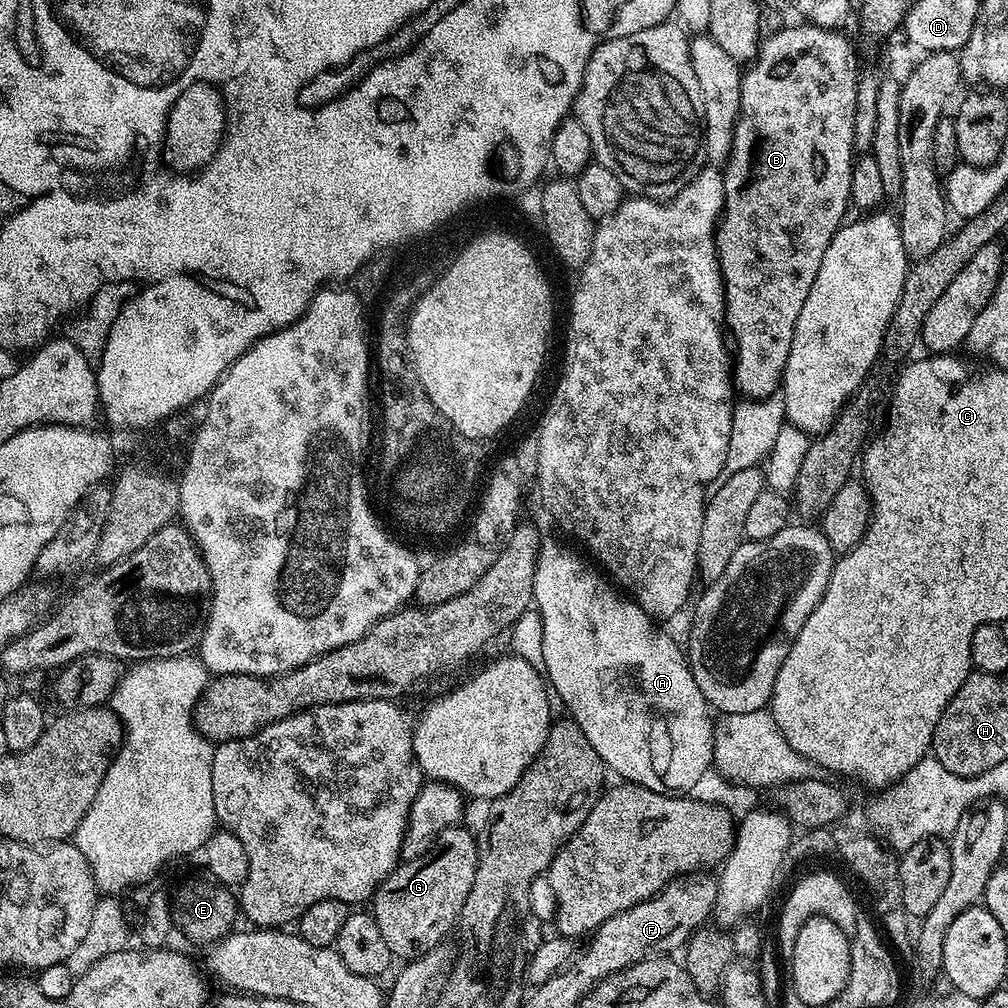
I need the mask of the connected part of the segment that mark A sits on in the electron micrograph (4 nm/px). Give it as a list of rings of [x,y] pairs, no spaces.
[[[545,539],[541,543],[540,553],[536,559],[532,598],[534,608],[541,616],[539,647],[540,658],[543,661],[543,675],[546,677],[555,699],[557,696],[568,707],[567,715],[575,720],[576,725],[582,730],[582,734],[586,734],[586,742],[590,742],[590,746],[594,746],[598,758],[602,758],[605,769],[612,771],[613,768],[620,775],[617,777],[621,781],[629,784],[640,784],[643,788],[649,788],[655,792],[663,792],[665,794],[691,793],[688,791],[703,778],[704,771],[713,767],[712,730],[714,727],[714,716],[708,707],[702,690],[698,690],[698,682],[694,682],[694,674],[688,669],[685,653],[682,651],[681,645],[679,648],[662,629],[656,628],[657,621],[653,617],[647,616],[638,607],[635,600],[629,598],[623,591],[613,587],[595,567],[592,567],[593,569],[588,568],[589,561],[575,547],[572,548],[567,548],[566,545],[559,544],[556,540]]]

